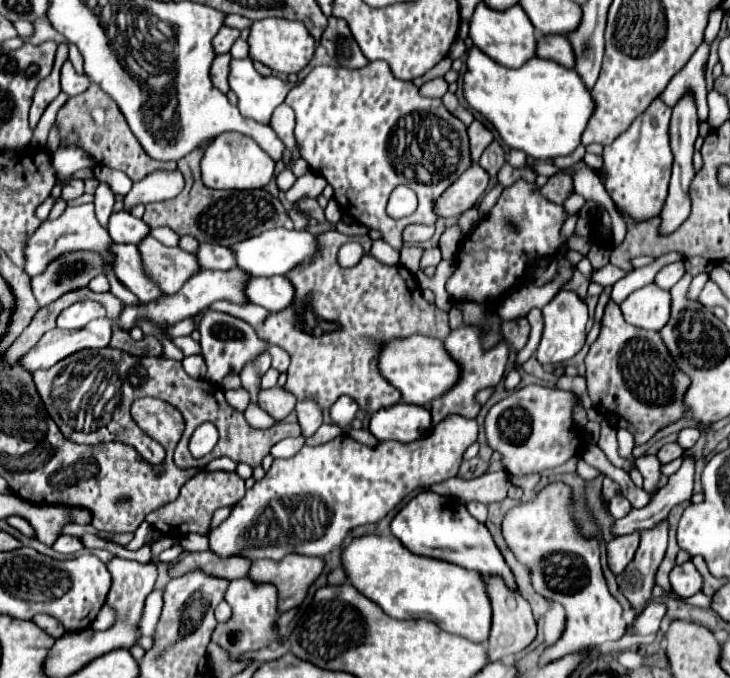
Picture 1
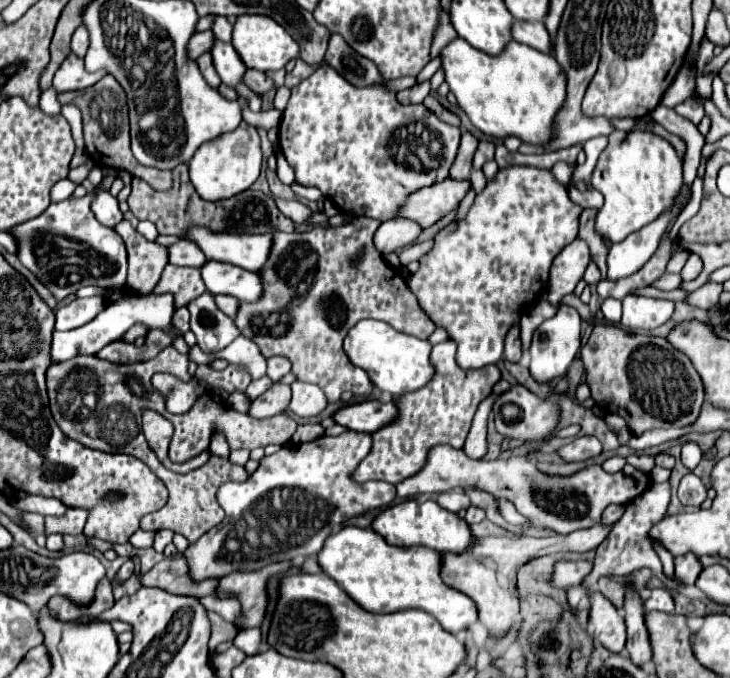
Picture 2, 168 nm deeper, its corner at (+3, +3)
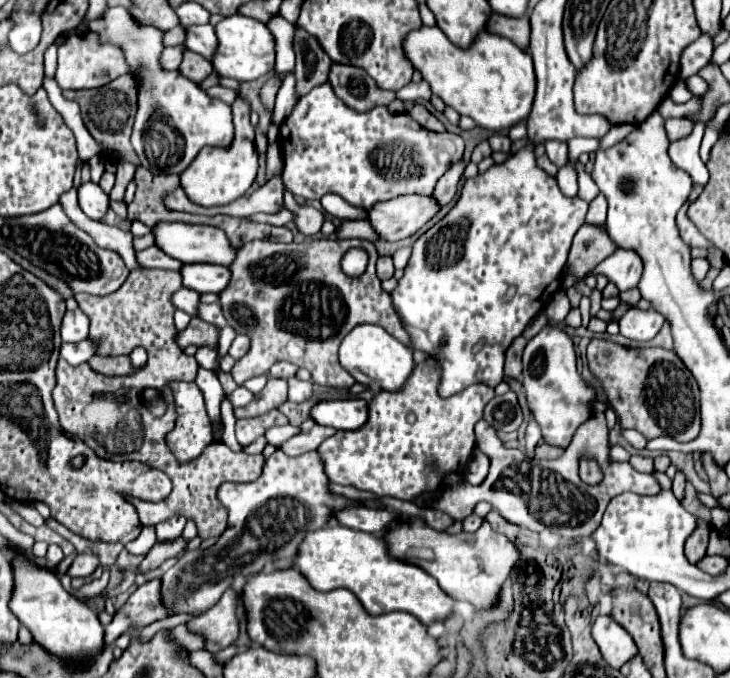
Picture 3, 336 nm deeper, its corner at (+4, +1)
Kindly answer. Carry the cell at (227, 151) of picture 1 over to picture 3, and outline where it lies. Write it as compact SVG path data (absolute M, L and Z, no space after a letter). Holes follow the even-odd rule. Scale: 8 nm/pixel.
M240 97L232 103L234 113L234 127L236 135L228 147L206 147L202 153L198 153L198 161L186 169L186 173L180 175L180 185L186 191L186 195L204 207L218 207L228 205L236 199L240 199L254 183L256 171L258 171L258 151L254 145L254 127L250 125L250 105Z

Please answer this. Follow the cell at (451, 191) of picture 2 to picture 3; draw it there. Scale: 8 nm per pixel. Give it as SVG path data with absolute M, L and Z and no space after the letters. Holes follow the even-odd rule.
M402 195L376 203L368 221L384 241L400 241L422 229L438 211L434 195Z

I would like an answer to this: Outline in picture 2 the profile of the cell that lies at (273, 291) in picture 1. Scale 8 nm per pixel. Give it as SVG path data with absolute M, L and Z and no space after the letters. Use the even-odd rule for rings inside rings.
M207 261L201 267L201 279L211 295L231 295L239 301L255 301L263 291L259 283L259 273L243 271L241 267L231 267L231 263Z

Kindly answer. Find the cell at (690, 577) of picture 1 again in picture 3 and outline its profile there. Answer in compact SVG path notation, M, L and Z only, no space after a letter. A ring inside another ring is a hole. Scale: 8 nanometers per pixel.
M700 521L696 531L688 537L686 541L686 559L696 565L704 555L706 555L706 545L708 545L708 533L710 533L710 527Z

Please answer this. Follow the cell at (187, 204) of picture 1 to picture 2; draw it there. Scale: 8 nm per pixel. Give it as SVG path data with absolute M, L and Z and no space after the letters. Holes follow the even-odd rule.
M187 165L175 167L173 187L169 191L155 191L149 183L135 177L133 191L131 191L127 203L129 203L129 211L139 221L147 219L147 221L155 223L155 227L161 235L177 235L179 237L191 225L203 225L203 227L209 227L215 231L227 231L227 233L273 233L273 231L293 233L295 231L293 221L289 217L285 217L277 209L273 197L269 197L265 193L249 189L231 199L223 199L223 201L215 201L215 203L207 203L207 201L199 199L199 195L195 193L195 189L189 181Z

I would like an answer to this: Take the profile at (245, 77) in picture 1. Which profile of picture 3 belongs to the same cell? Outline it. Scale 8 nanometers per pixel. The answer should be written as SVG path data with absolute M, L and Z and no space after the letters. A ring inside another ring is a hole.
M198 25L198 27L186 27L186 49L200 53L208 61L212 61L214 51L218 49L218 37L214 33L212 25Z

